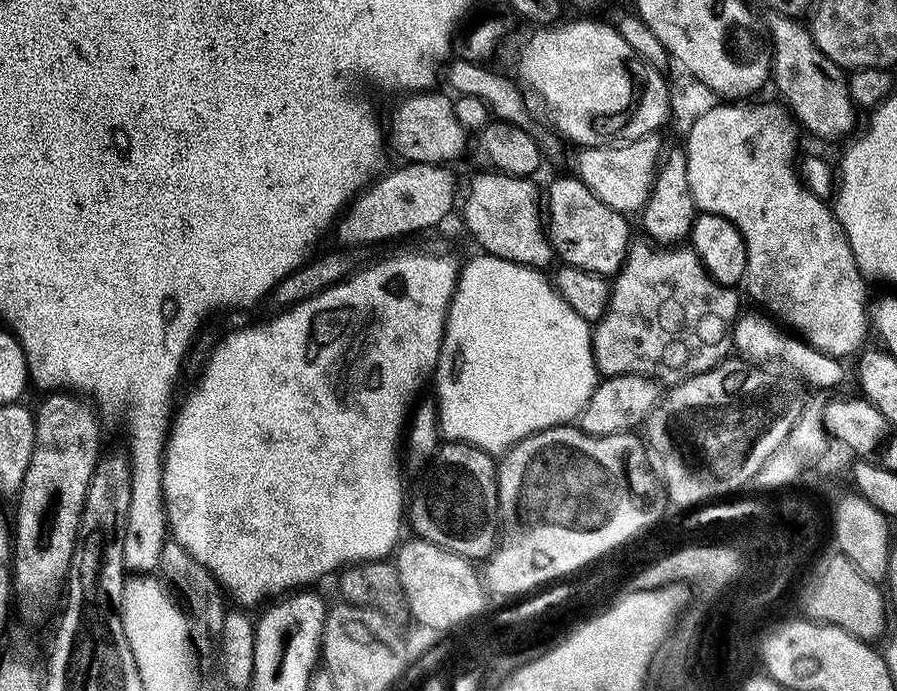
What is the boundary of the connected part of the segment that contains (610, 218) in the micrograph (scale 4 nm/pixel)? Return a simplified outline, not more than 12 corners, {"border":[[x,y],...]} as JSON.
{"border":[[575,175],[546,190],[546,233],[563,263],[616,275],[629,217]]}

